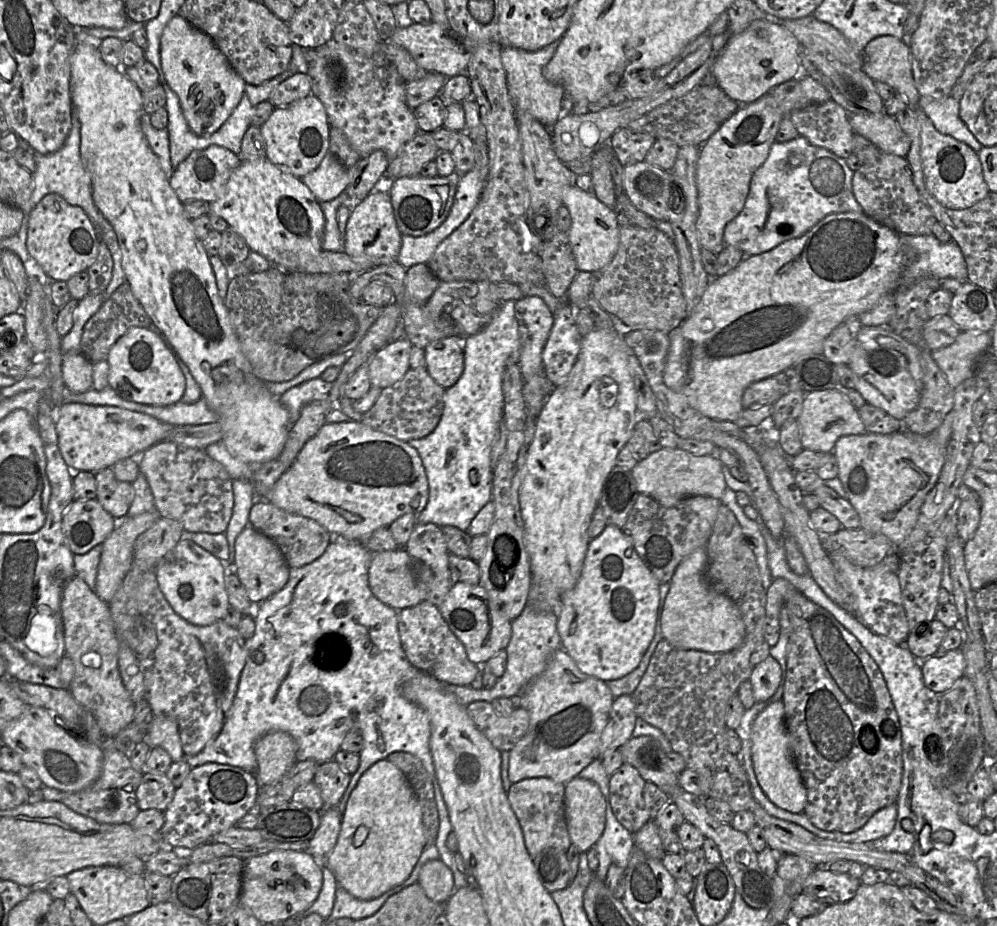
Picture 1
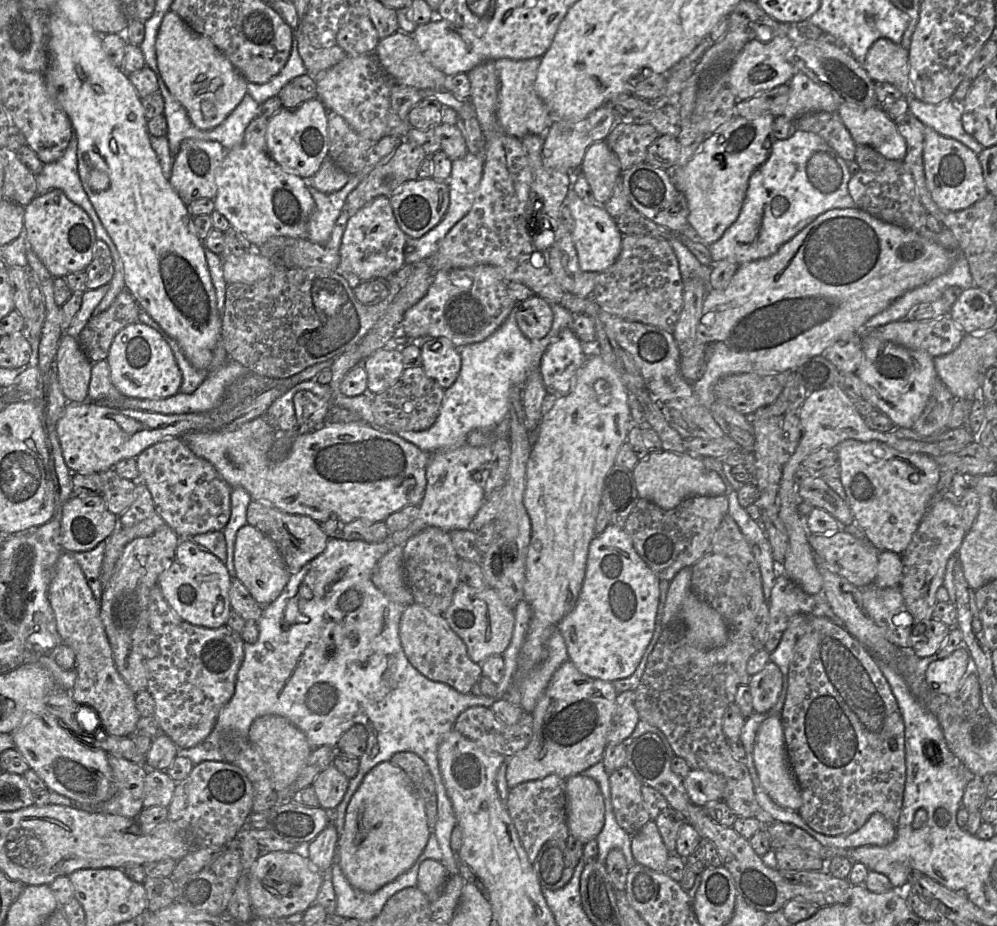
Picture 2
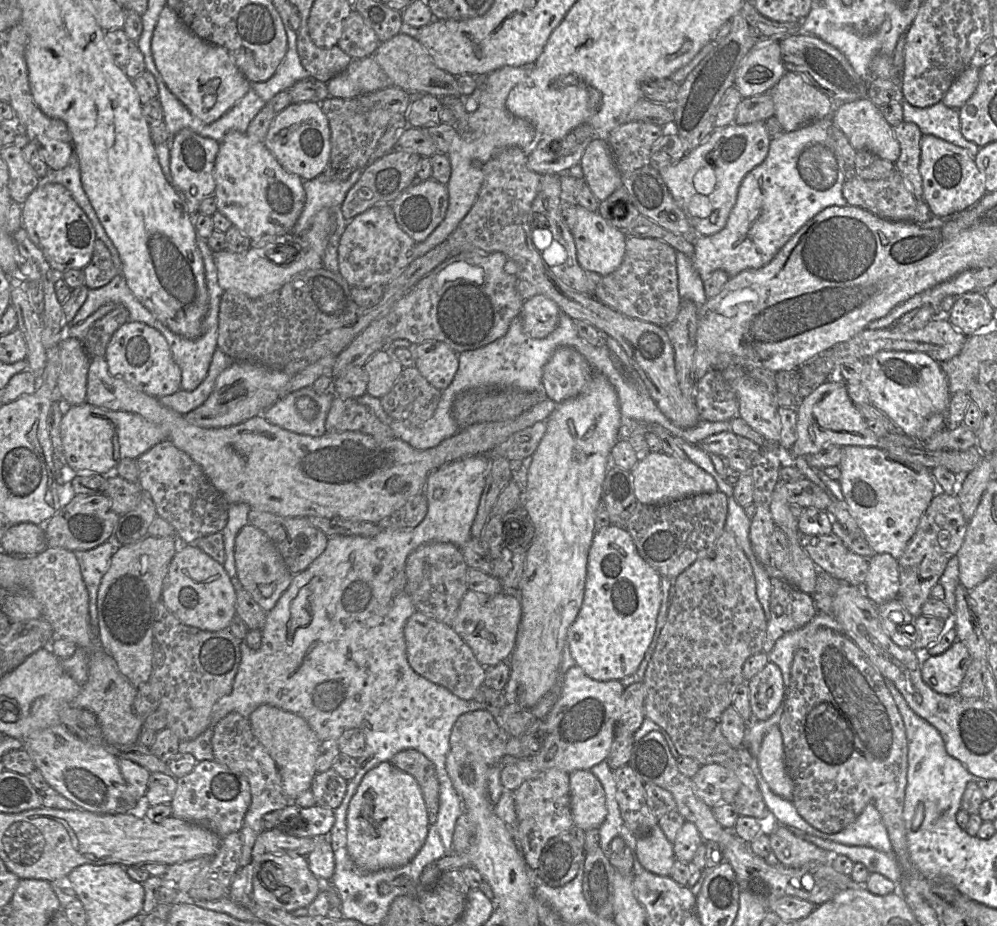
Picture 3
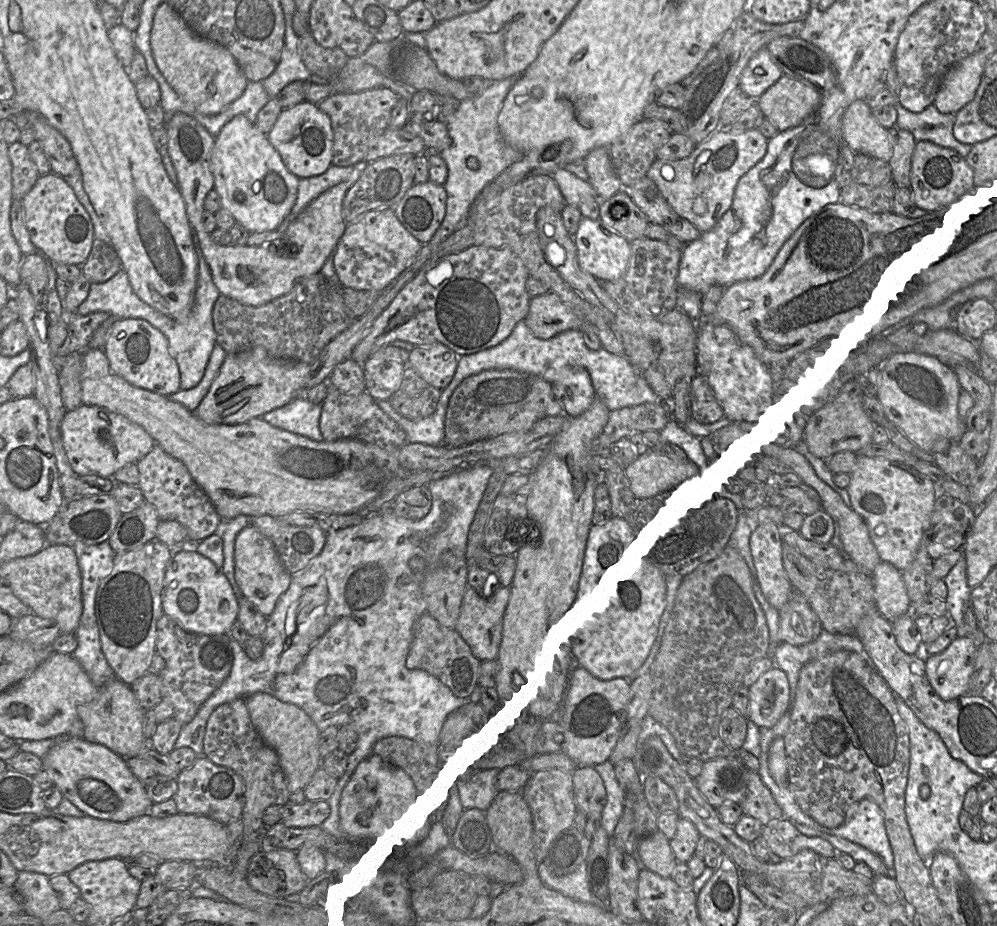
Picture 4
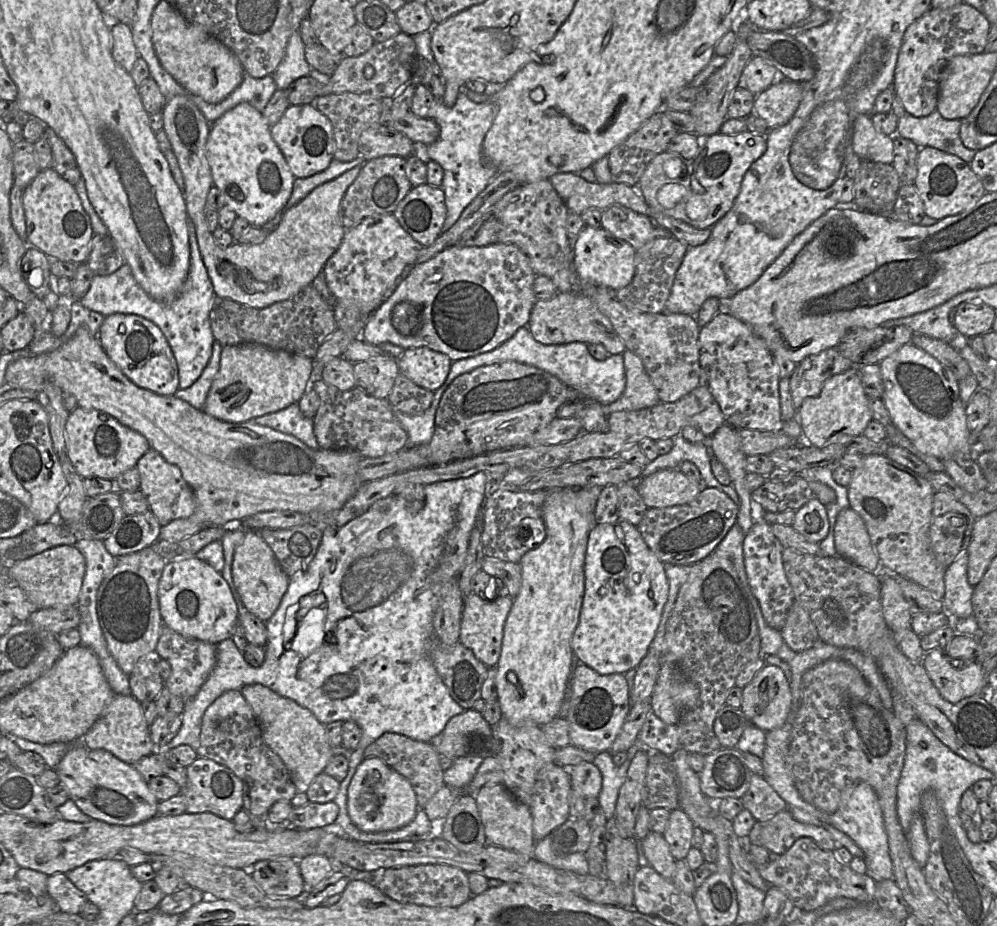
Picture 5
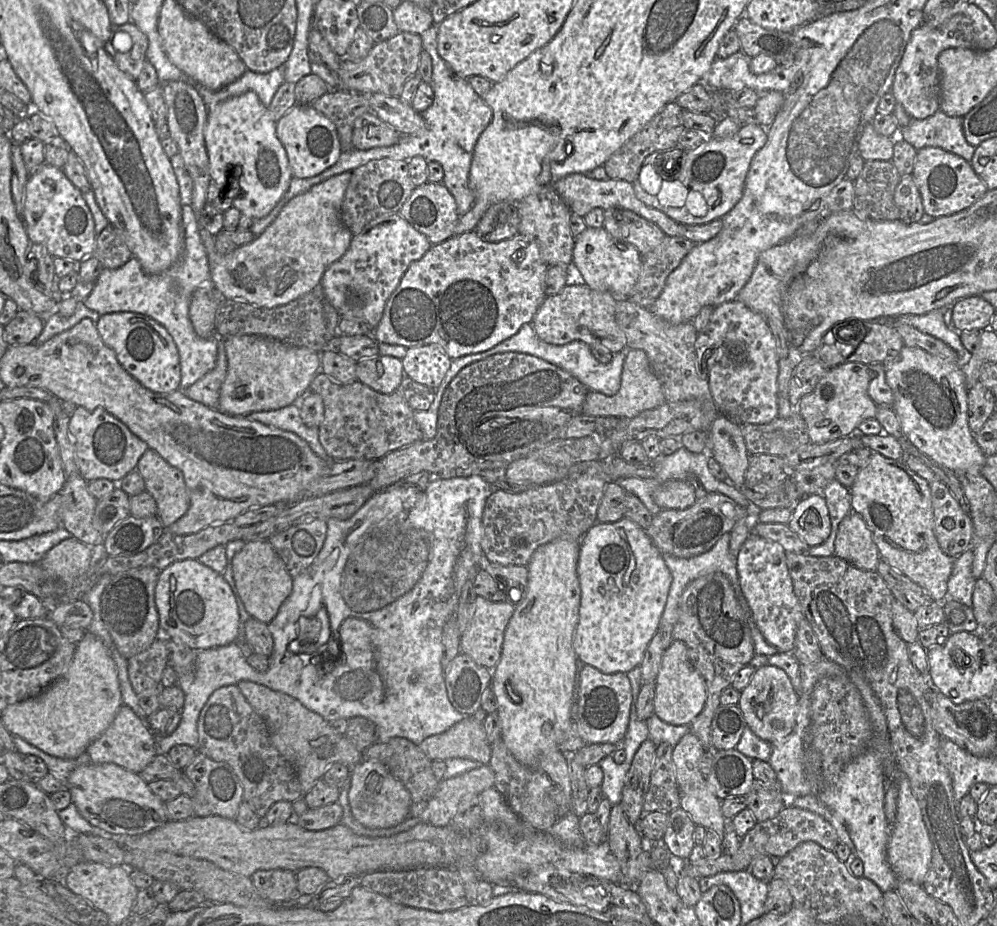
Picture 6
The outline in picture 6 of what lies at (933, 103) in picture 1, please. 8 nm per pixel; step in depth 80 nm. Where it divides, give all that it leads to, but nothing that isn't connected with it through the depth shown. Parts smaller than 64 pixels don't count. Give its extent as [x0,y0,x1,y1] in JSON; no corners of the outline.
[901,109,976,163]

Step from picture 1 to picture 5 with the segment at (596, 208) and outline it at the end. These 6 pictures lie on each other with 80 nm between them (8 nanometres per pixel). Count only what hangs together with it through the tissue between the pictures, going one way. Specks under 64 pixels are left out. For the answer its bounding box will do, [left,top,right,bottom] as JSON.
[574,225,636,290]

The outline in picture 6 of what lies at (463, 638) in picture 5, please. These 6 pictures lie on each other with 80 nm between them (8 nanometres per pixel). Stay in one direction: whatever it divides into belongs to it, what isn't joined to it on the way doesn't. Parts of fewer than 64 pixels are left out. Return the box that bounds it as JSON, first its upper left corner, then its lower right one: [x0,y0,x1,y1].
[460,596,515,671]

